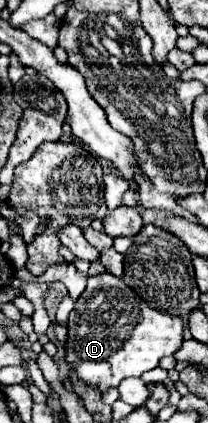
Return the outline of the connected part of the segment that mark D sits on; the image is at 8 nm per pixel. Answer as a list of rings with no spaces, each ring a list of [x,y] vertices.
[[[102,273],[88,279],[88,287],[70,311],[64,363],[88,387],[108,391],[126,377],[154,369],[162,357],[178,351],[184,341],[182,327],[180,317],[150,309],[120,277]]]

